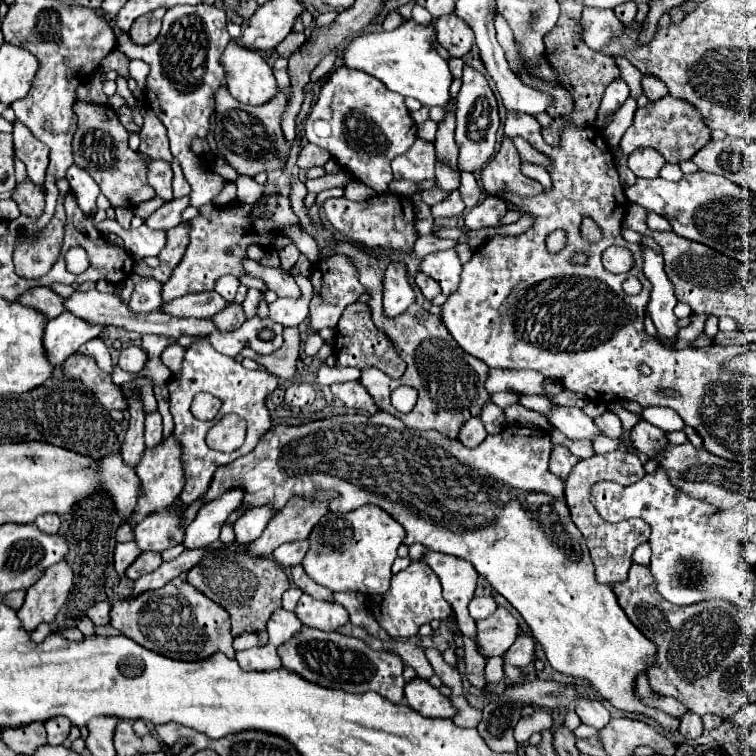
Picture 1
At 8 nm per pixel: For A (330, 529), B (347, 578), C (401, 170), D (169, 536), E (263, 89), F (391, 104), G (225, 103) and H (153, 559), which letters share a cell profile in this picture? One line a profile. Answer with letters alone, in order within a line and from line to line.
A B
C
D
E
F
G
H

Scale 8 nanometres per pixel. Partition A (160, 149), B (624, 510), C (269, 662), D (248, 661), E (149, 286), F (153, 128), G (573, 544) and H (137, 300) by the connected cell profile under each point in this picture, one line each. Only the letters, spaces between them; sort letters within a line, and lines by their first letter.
A F
B
C D
E H
G

